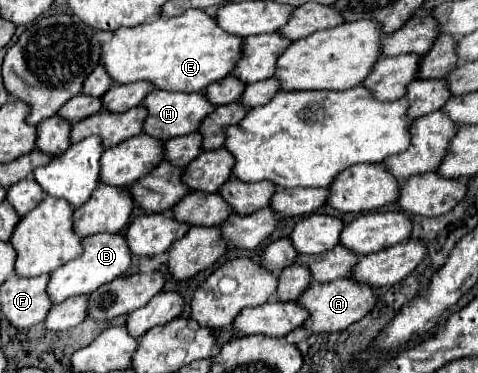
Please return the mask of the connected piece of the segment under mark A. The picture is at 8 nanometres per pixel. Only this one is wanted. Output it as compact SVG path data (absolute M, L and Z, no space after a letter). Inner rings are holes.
M342 278L342 280L334 280L334 282L312 282L310 290L306 290L306 294L302 294L302 298L296 300L304 310L308 310L306 322L302 324L306 330L310 330L312 334L330 334L330 332L340 332L346 330L350 324L358 322L362 316L366 316L374 304L376 304L376 296L374 290L370 286L358 286L354 282L350 282L350 278Z

